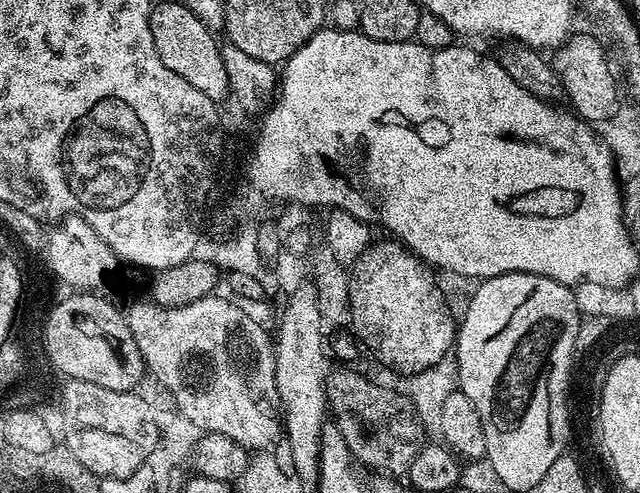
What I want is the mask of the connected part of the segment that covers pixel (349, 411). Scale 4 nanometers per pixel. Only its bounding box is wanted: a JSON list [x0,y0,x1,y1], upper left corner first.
[325,373,420,475]

